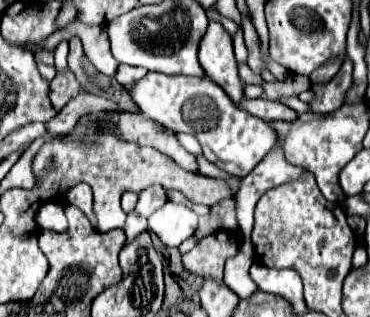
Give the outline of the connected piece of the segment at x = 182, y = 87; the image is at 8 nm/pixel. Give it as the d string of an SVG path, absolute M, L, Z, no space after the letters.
M148 72L138 84L130 88L130 96L146 118L166 126L172 132L192 134L200 142L204 156L214 164L220 162L216 166L230 176L248 176L276 142L270 124L238 108L210 78L166 76Z

